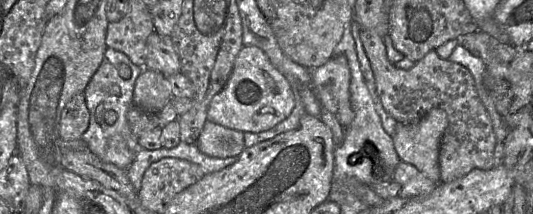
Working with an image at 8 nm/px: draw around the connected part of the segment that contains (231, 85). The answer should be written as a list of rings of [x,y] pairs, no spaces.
[[[244,46],[240,52],[238,53],[235,61],[234,61],[234,65],[233,65],[233,69],[231,72],[231,75],[226,83],[226,85],[223,87],[223,89],[217,93],[211,100],[209,108],[208,108],[208,112],[207,112],[207,120],[220,124],[224,127],[230,128],[230,129],[234,129],[234,130],[239,130],[242,132],[262,132],[268,129],[271,129],[272,127],[274,127],[275,125],[277,125],[279,122],[283,121],[284,119],[286,119],[290,113],[292,112],[293,108],[295,105],[295,94],[294,91],[290,85],[290,83],[288,82],[288,80],[272,65],[272,63],[270,62],[269,58],[267,57],[267,55],[264,53],[263,50],[261,50],[260,48],[258,48],[257,46]]]

